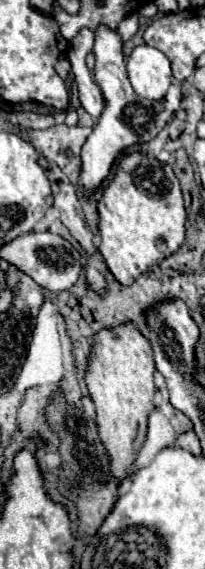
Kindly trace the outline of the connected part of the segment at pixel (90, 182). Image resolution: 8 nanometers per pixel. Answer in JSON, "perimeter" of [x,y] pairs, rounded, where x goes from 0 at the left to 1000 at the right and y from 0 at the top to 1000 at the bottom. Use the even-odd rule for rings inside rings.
{"perimeter":[[[478,47],[468,51],[468,72],[459,72],[459,97],[468,97],[468,118],[459,118],[459,135],[468,146],[488,149],[507,174],[517,174],[517,192],[478,216],[459,220],[449,237],[400,258],[400,304],[390,304],[390,325],[410,325],[420,343],[439,343],[537,304],[537,293],[566,279],[566,272],[615,262],[683,251],[712,251],[751,244],[790,223],[820,216],[820,209],[849,202],[849,195],[878,188],[888,174],[888,149],[839,146],[810,170],[780,178],[732,178],[693,174],[654,163],[624,132],[615,132],[615,111],[605,111],[605,93],[595,93],[595,69],[556,51],[527,47]]]}

